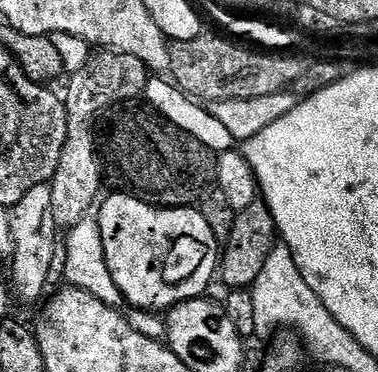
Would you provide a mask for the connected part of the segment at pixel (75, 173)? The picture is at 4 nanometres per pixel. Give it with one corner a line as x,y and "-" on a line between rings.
113,50
95,51
84,62
84,66
69,77
70,85
67,86
66,92
64,91
68,120
66,141
64,151
60,153
60,166
56,166
56,174
49,182
52,190
50,209
55,229
74,228
81,220
91,215
99,199
98,187
102,184
102,168
94,161
94,136
90,133
98,111
100,116
103,110
109,110
116,104
137,101
145,93
147,81
148,69
138,58

